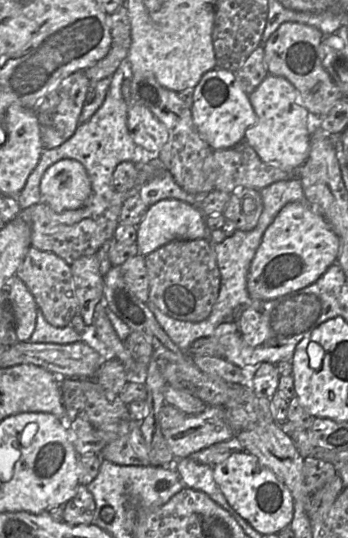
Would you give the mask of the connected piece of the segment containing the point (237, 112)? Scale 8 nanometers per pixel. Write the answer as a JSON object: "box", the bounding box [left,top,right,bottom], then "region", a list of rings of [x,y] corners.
{"box":[191,68,257,150],"region":[[[220,68],[206,72],[194,88],[191,114],[198,134],[213,150],[227,149],[240,143],[245,138],[245,131],[257,122],[249,95],[243,90],[236,73]]]}

